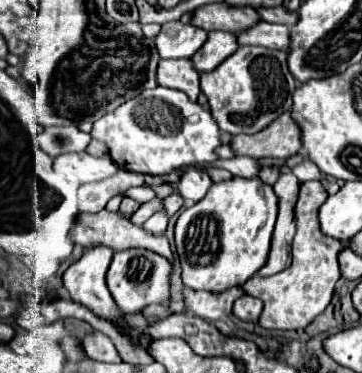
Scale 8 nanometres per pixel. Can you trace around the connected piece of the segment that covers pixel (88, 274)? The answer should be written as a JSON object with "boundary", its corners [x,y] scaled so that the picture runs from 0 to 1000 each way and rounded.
{"boundary":[[[265,657],[265,662],[238,668],[238,673],[227,678],[227,689],[221,689],[215,700],[204,700],[204,705],[177,727],[177,769],[188,775],[188,786],[193,786],[193,796],[199,796],[204,807],[238,818],[243,828],[254,828],[254,834],[260,834],[265,845],[276,845],[282,855],[315,861],[343,893],[359,893],[370,909],[387,909],[381,920],[403,936],[403,925],[414,920],[414,909],[398,898],[392,882],[359,887],[359,882],[348,877],[343,855],[337,855],[337,839],[331,839],[331,828],[320,823],[320,812],[315,812],[315,802],[309,802],[309,791],[304,791],[304,780],[298,780],[298,769],[293,769],[293,727],[298,727],[298,710],[304,710],[304,700],[309,700],[309,678],[315,678],[315,673],[309,673],[304,662],[287,662],[287,657]]]}

